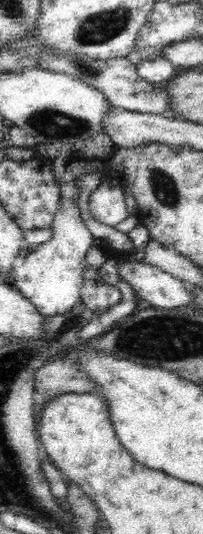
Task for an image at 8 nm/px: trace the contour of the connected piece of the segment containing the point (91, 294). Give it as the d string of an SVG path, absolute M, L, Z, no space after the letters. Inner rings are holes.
M86 275L83 286L81 287L80 299L87 308L93 310L93 315L101 315L105 313L112 305L121 301L122 295L115 285L105 285L96 276Z

